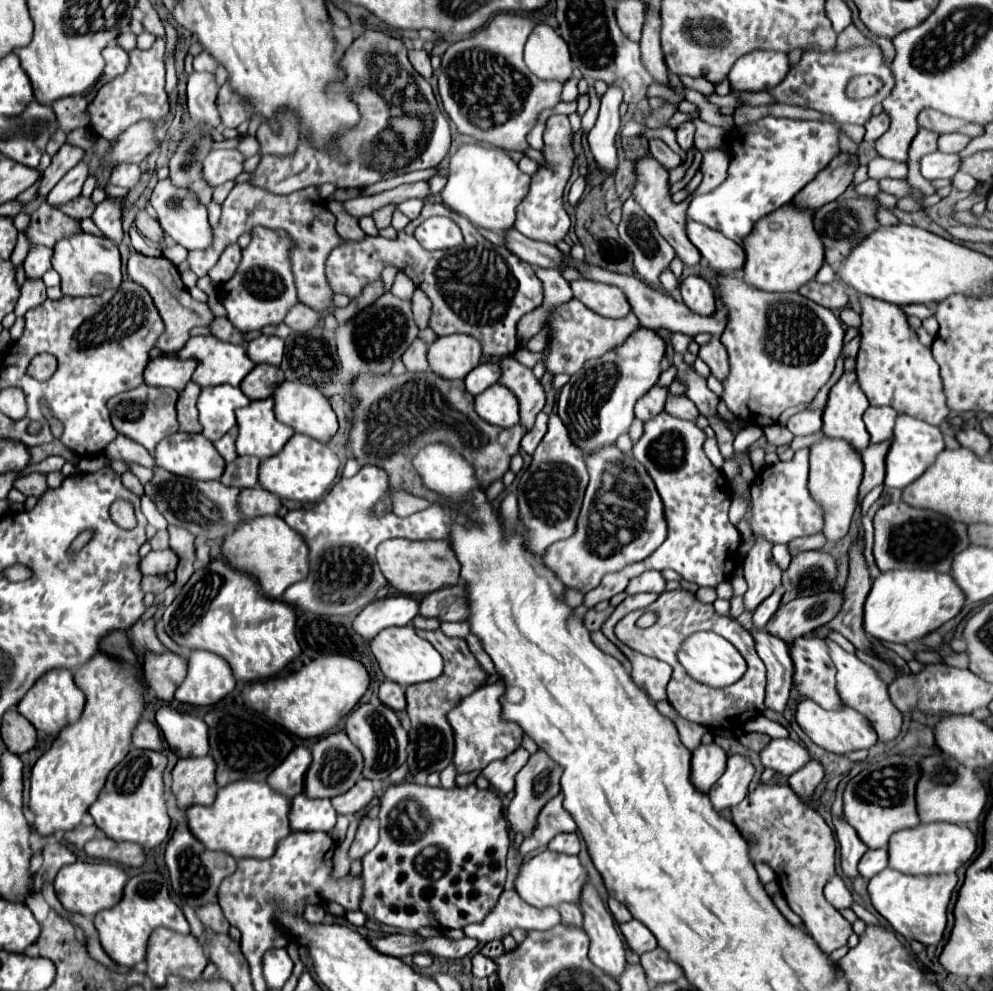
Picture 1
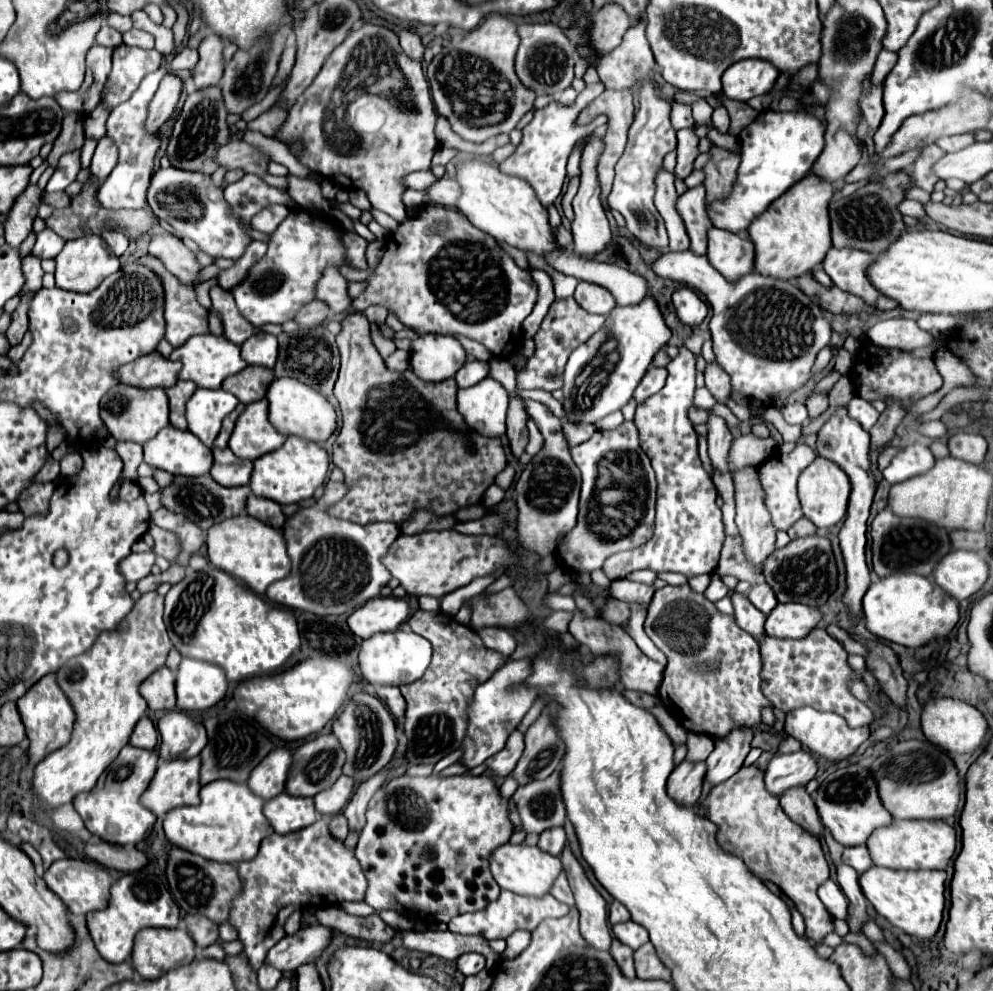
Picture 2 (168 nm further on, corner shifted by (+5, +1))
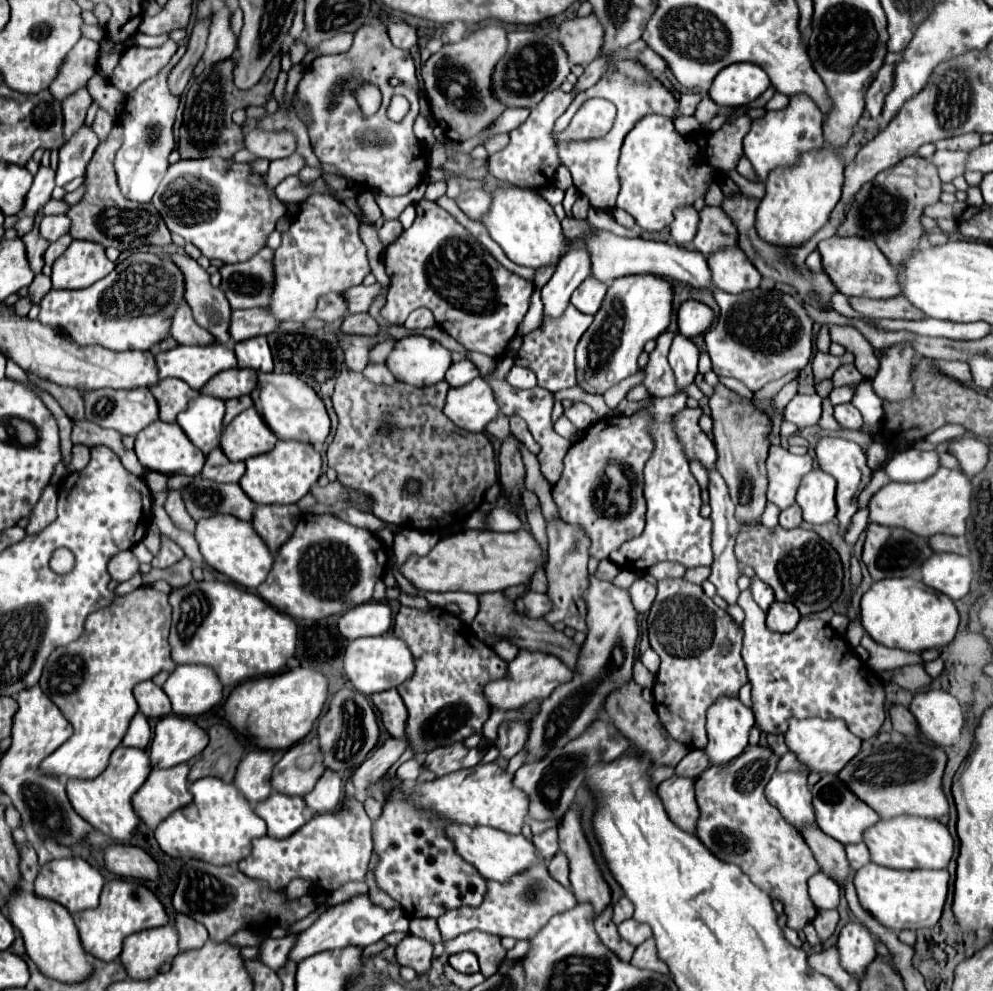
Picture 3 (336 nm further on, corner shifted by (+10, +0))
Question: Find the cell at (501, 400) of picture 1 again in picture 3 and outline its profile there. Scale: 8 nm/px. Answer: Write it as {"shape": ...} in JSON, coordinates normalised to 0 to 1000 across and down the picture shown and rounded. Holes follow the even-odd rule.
{"shape":[[[482,379],[464,392],[454,392],[450,396],[446,416],[462,432],[472,436],[488,436],[488,430],[503,420],[503,410],[494,392]]]}

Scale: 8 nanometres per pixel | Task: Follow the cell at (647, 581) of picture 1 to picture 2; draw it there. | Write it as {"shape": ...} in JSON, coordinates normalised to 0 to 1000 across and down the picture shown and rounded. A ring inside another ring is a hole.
{"shape":[[[622,584],[622,586],[616,586],[614,600],[624,606],[647,606],[653,610],[659,600],[659,592],[649,590],[649,588],[640,588],[634,584]]]}

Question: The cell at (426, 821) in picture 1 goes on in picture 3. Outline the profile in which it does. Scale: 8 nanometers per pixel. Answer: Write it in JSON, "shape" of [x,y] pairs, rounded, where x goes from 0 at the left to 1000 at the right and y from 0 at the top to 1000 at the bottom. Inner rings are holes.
{"shape":[[[498,769],[460,777],[430,791],[418,791],[416,797],[416,805],[396,799],[386,813],[384,825],[376,829],[376,852],[382,862],[378,878],[382,896],[400,908],[412,926],[442,926],[462,914],[482,914],[488,904],[488,886],[460,864],[456,850],[446,844],[442,829],[436,829],[436,825],[525,842],[533,823],[533,803],[517,793],[517,781]]]}

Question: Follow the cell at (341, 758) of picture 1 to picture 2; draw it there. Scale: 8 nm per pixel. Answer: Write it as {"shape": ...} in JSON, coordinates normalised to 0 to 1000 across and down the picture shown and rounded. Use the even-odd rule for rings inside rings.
{"shape":[[[334,740],[320,742],[316,746],[310,746],[304,750],[296,760],[296,770],[290,780],[288,788],[288,800],[296,804],[316,804],[320,798],[328,798],[328,794],[334,794],[336,788],[344,782],[344,774],[348,770],[348,760],[344,758],[344,752],[338,744],[332,744]]]}

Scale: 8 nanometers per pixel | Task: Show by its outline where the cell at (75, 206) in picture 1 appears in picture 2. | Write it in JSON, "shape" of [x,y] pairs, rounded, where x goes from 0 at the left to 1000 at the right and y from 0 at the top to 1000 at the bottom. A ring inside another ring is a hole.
{"shape":[[[44,193],[42,205],[46,205],[46,207],[52,207],[54,211],[66,211],[66,209],[70,207],[70,199],[68,199],[64,193],[62,193],[62,195],[52,195],[52,197],[48,197],[48,195]]]}

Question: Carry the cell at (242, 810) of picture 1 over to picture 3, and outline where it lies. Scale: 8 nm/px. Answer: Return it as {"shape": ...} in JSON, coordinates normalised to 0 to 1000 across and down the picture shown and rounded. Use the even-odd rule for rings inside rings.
{"shape":[[[208,783],[194,789],[190,797],[196,803],[194,811],[198,813],[198,825],[190,827],[182,817],[178,817],[156,838],[156,848],[168,864],[196,866],[219,874],[229,874],[249,866],[253,860],[253,850],[269,842],[267,829],[255,819],[253,811],[235,791]]]}

